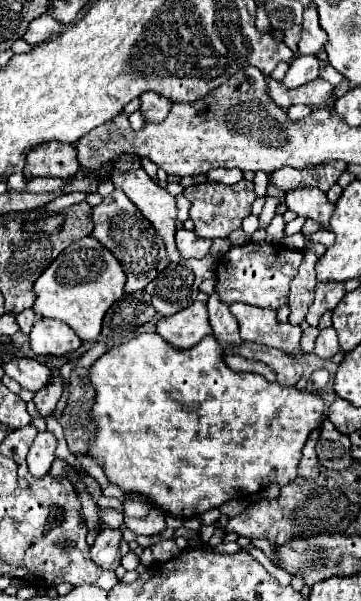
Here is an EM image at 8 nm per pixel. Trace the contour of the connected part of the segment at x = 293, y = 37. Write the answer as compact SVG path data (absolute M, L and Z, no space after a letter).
M294 25L294 27L286 29L286 39L284 39L284 43L286 43L292 51L296 51L296 45L298 45L298 41L300 41L300 33L302 33L302 25Z

